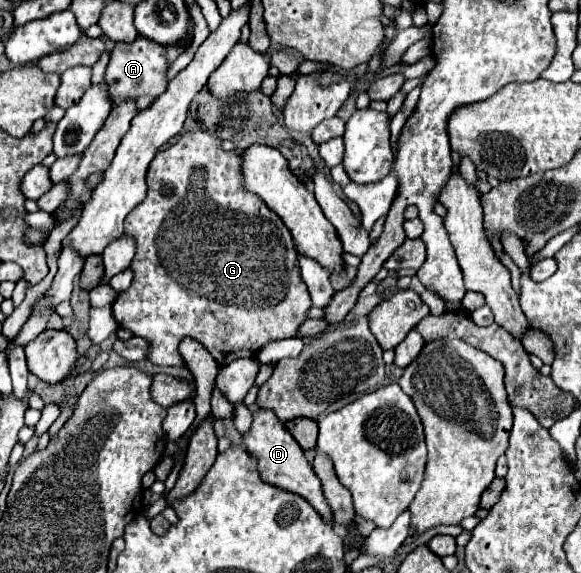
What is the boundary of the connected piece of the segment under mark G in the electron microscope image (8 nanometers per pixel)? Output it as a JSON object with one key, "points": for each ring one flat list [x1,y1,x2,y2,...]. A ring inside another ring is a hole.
{"points":[[203,129,181,133,171,147,167,147,165,151,159,151,155,155,155,159,151,161,149,173,147,173,147,187,149,187,147,197,125,219,125,233,135,237,135,241,137,241,137,253,135,253,135,259,131,261,131,269,133,269,135,277,133,277,131,287,117,295,117,299,113,303,113,317,117,319,117,323,121,327,133,331,135,335,139,335,151,343,149,361,153,361,155,365,183,367,185,361,179,355,177,345,183,337,193,337,199,343,203,343,207,347,207,351,213,355,213,359,217,361,217,365,223,367,223,365,239,359,239,357,255,355,269,341,295,337,297,327,305,321,307,311,311,307,309,291,307,291,307,287,299,275,299,255,297,255,297,249,293,245,293,237,291,237,289,229,285,227,281,217,277,217,257,195,243,191,241,175,239,175,239,157,235,153,223,151,219,147,219,143,221,143,219,139,215,139,213,135,209,135]]}

